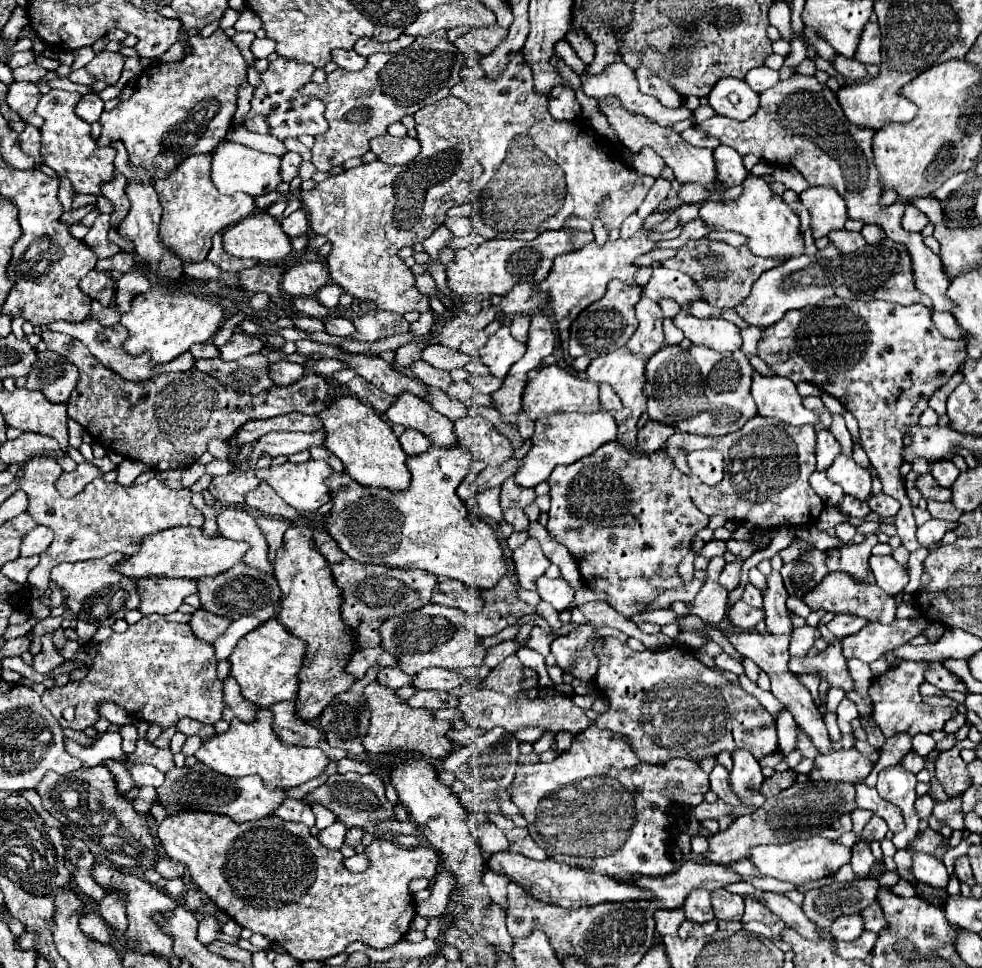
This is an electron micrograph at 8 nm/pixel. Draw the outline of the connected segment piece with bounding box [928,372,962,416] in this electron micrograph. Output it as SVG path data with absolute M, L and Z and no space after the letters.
M954 372L954 374L950 376L950 380L930 396L928 404L930 404L930 408L932 408L938 416L946 414L946 398L948 398L948 394L960 384L960 380L962 380L962 372Z

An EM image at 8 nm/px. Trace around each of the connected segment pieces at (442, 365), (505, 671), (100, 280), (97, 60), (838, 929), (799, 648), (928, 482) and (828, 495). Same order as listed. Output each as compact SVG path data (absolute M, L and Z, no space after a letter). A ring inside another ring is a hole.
M430 344L424 354L422 354L422 360L430 362L434 368L440 368L440 370L454 370L454 368L460 368L460 366L466 366L468 362L468 356L460 350L452 350L448 346L442 346L442 344Z
M516 654L505 658L490 674L484 678L484 688L492 688L496 692L502 692L506 696L514 696L522 690L524 666Z
M90 270L82 280L80 280L80 288L82 292L86 292L88 296L96 298L100 304L112 304L114 300L114 280L110 276L110 272L106 270Z
M98 52L94 56L94 60L86 66L88 72L92 72L94 76L98 76L98 80L104 80L108 84L114 84L118 80L120 70L124 68L126 56L122 52Z
M860 914L840 916L840 918L834 920L834 924L832 924L830 930L832 930L832 934L834 934L836 940L850 942L850 940L856 940L864 932L864 922L862 922Z
M812 626L794 628L792 640L790 640L790 656L806 656L806 652L814 644L814 638L816 638L816 634L814 634Z
M924 474L916 480L916 488L922 492L922 496L926 500L938 500L938 502L946 502L946 500L952 500L952 492L950 488L940 488L936 484L936 480L930 476L930 474Z
M814 472L810 476L810 486L824 500L826 506L838 506L844 498L844 490L826 478L826 472Z

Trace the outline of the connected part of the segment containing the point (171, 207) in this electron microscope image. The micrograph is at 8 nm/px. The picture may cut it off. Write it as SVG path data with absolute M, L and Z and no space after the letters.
M212 154L188 156L182 162L178 162L172 172L154 180L154 188L162 204L160 238L182 258L182 262L204 260L210 252L212 236L216 232L248 218L256 210L254 198L248 194L222 196L220 192L216 192L216 186L210 178L210 160Z

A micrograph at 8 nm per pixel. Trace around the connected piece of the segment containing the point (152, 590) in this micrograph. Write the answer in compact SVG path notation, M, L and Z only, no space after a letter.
M144 578L136 580L136 584L142 592L138 610L142 610L144 614L172 614L180 608L186 596L198 592L196 582L184 578Z

